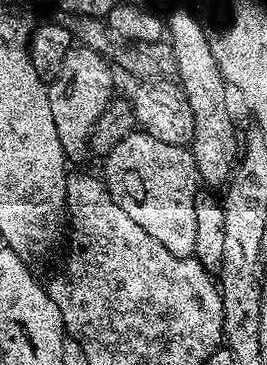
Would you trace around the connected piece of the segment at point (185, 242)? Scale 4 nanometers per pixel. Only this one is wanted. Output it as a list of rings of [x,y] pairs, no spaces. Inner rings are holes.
[[[134,132],[122,140],[122,144],[114,144],[114,148],[103,159],[104,174],[102,181],[108,187],[110,196],[134,220],[134,224],[142,224],[162,248],[166,248],[179,258],[191,258],[194,255],[194,208],[198,197],[198,175],[192,159],[191,149],[174,144],[166,144],[162,140],[154,140],[154,136],[143,132]]]

